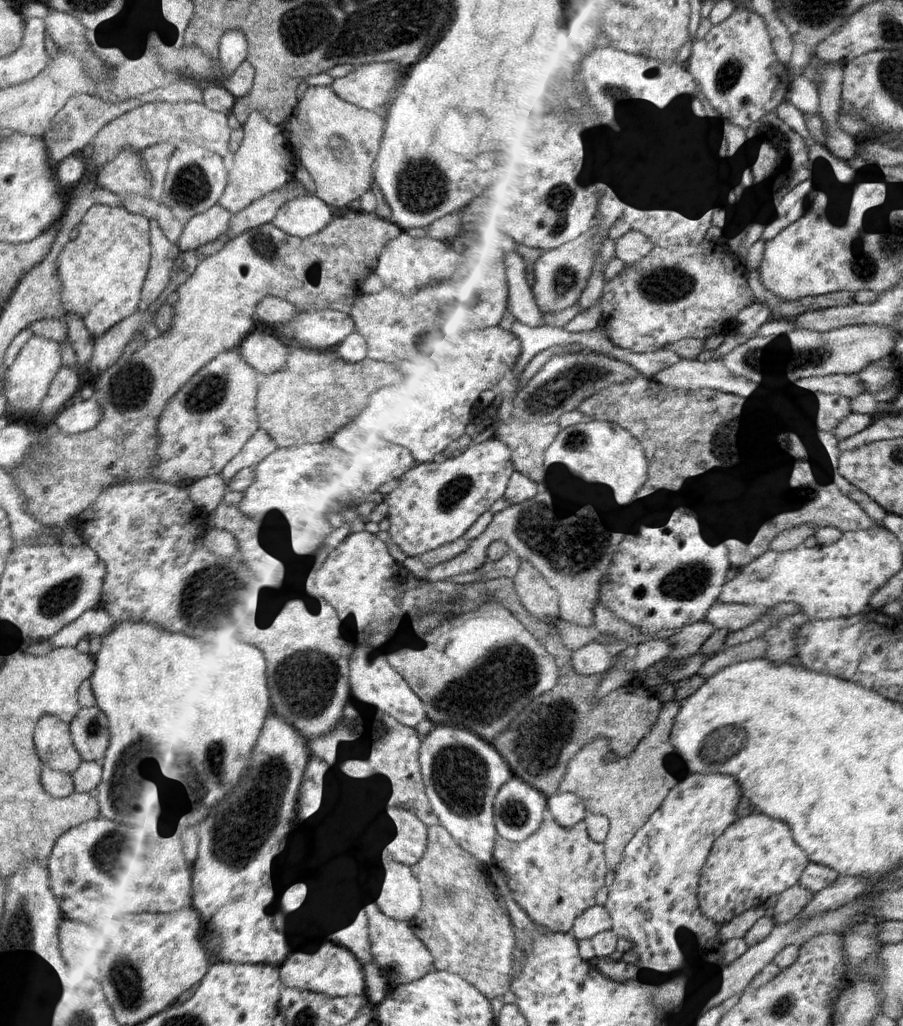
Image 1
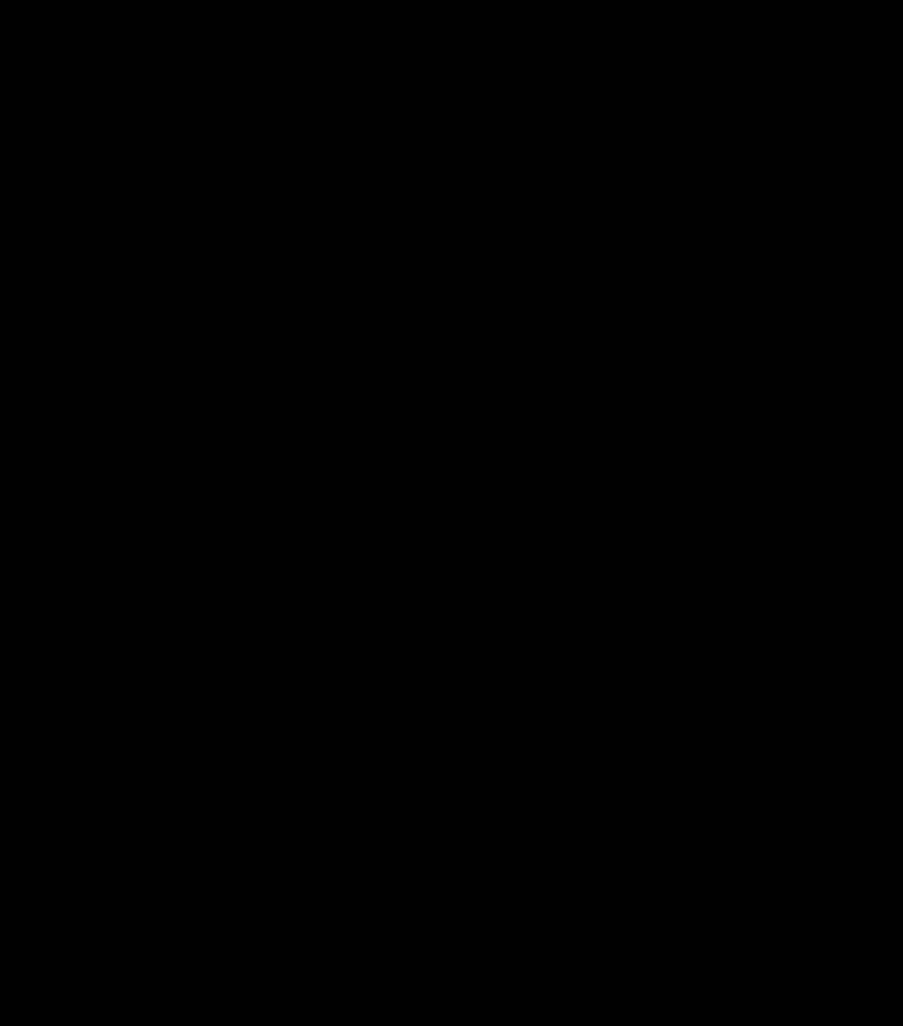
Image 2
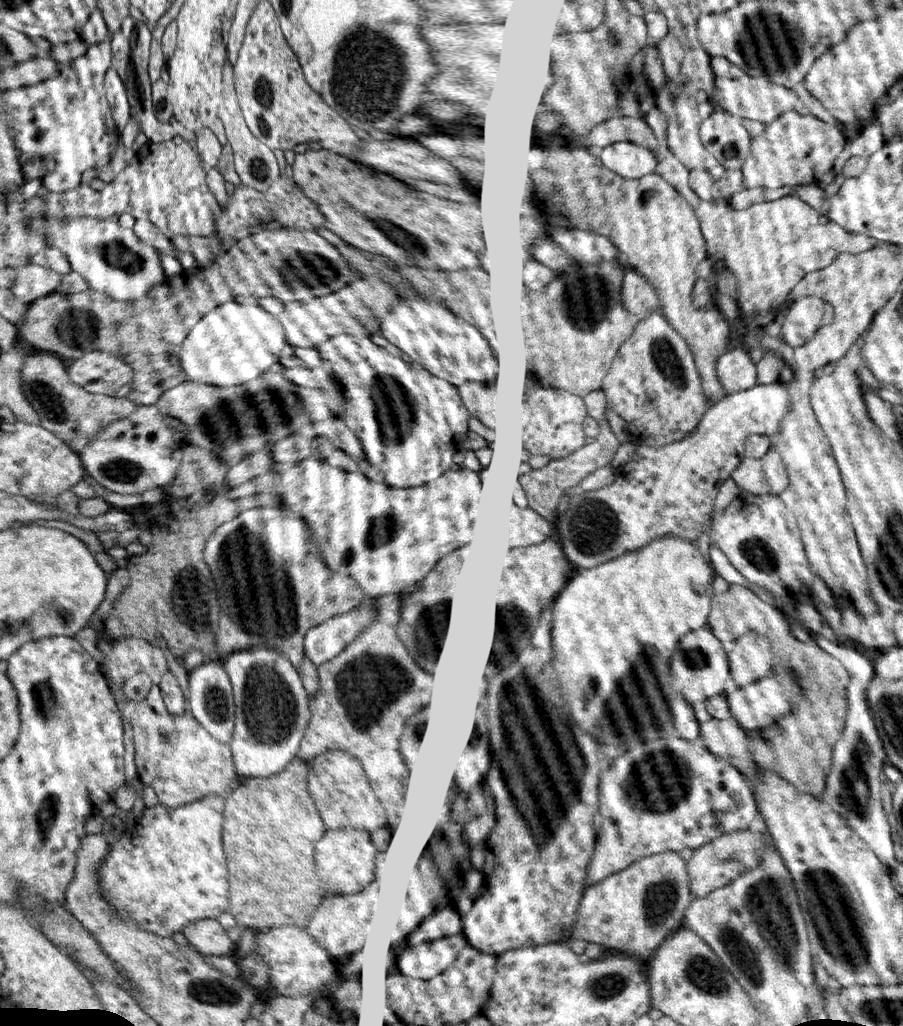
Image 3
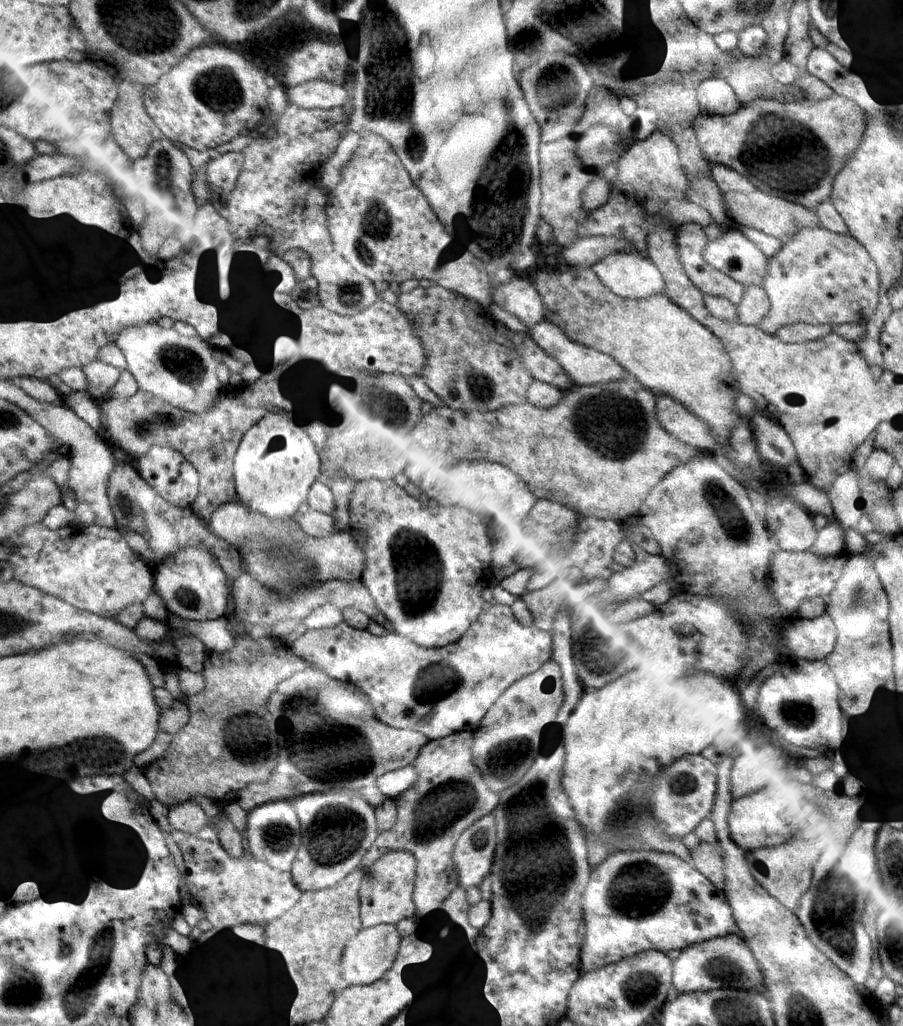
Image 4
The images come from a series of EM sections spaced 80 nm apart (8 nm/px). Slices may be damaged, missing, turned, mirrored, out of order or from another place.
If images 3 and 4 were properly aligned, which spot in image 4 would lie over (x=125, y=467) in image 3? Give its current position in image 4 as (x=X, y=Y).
(x=189, y=592)

